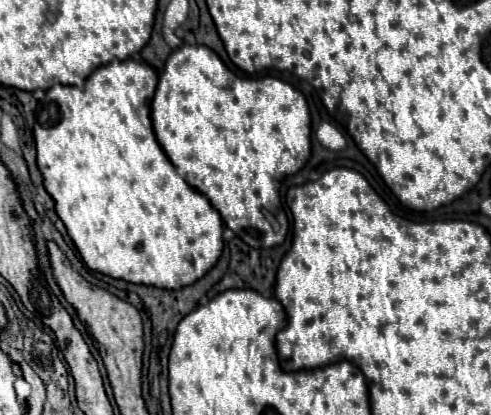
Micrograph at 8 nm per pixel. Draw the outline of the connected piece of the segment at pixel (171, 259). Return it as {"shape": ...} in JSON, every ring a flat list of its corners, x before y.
{"shape":[[126,59,126,61,112,61,108,65,98,67,84,83,84,87,68,87,68,85,54,85,52,89,46,91,44,101,36,107,36,123,34,123,34,141,36,141,36,165,38,171,42,173,42,183,44,189,48,191,48,195,54,199,54,209,56,215,62,219,70,239,74,241,82,261,98,273,104,273,108,277,114,279,124,279,128,283,136,283,136,285,150,285,150,287,160,287,160,289,182,289,188,287,192,283,196,283,198,279,202,279,218,261,220,253,222,253,222,219,218,215,218,211,208,203,208,199,194,191,174,169,174,165,168,161,168,157,164,155,162,147,158,145,154,131,152,131,152,123,150,123,150,103,154,97,154,89,156,89,158,77,154,73,154,69,142,61,134,61,134,59]]}

